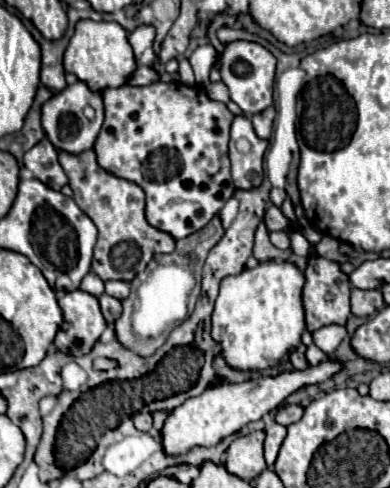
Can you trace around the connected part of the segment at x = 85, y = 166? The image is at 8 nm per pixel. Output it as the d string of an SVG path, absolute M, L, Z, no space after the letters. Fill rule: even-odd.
M94 149L82 151L78 155L70 155L60 151L60 165L70 179L70 187L74 191L74 201L78 207L94 221L98 227L98 243L94 247L92 271L102 279L120 279L132 281L156 253L172 253L174 251L174 237L152 227L146 221L146 195L140 185L120 179L104 171L98 161Z

